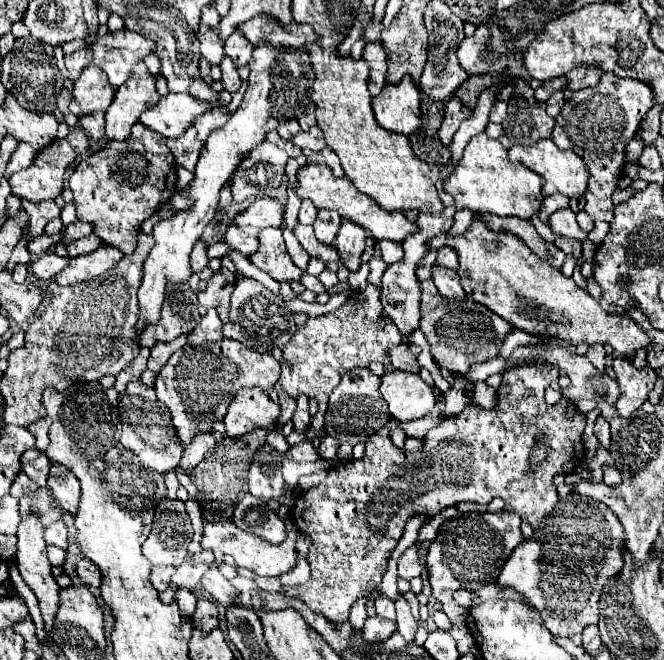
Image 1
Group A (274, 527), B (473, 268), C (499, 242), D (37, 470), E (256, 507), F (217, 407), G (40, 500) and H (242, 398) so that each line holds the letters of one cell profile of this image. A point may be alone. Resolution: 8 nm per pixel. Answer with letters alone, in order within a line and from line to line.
A E
B C
D
F
G
H

